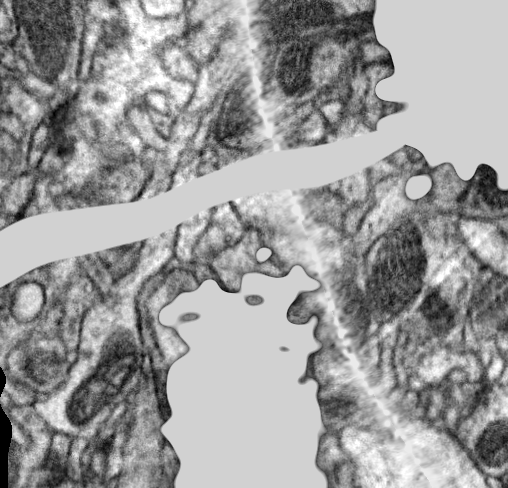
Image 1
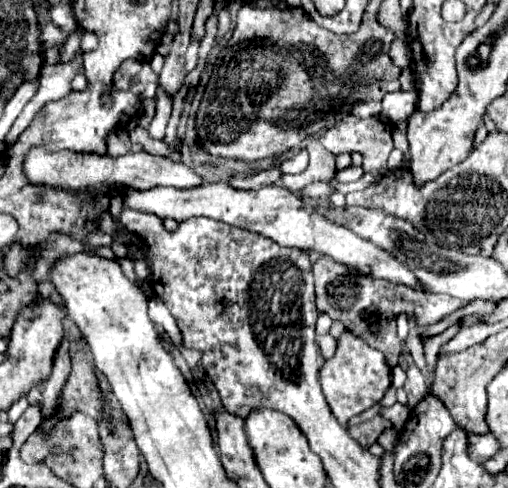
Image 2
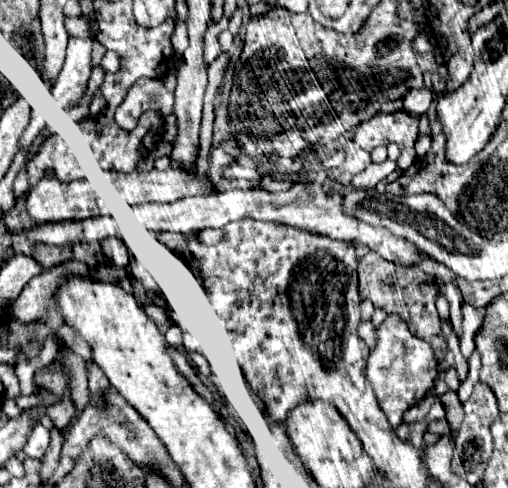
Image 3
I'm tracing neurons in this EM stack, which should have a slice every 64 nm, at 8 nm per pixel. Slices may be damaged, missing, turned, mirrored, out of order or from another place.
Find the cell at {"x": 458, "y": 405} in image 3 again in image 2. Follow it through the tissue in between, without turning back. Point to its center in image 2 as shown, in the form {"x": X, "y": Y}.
{"x": 399, "y": 414}

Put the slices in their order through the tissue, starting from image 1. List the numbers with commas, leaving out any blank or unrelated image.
1, 2, 3

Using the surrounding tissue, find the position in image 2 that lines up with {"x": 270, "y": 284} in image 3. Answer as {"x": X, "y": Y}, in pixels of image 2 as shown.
{"x": 228, "y": 279}

